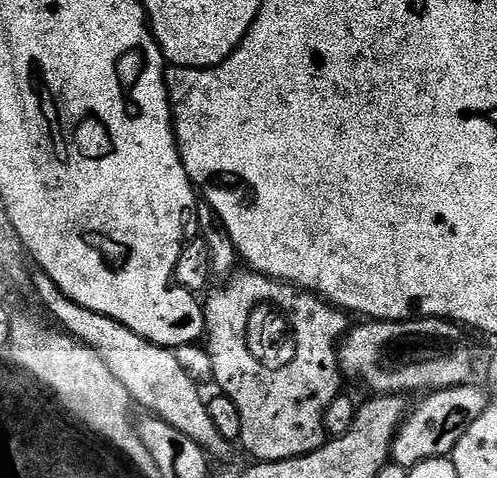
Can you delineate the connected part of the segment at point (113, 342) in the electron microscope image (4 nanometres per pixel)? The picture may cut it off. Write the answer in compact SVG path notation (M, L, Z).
M31 265L28 278L29 274L35 296L42 301L43 308L55 318L53 321L74 341L81 342L87 350L93 350L95 356L106 365L108 372L112 372L112 376L116 376L116 380L124 384L127 395L135 403L138 401L153 417L172 424L176 432L191 438L207 455L214 457L215 454L222 458L232 450L231 443L226 442L220 432L216 432L216 424L212 424L208 416L207 399L202 398L193 376L182 367L182 362L174 355L177 353L173 349L157 346L155 342L142 338L124 324L76 304L76 300L69 298L56 284L56 280L52 280L48 272L44 272L44 268Z

